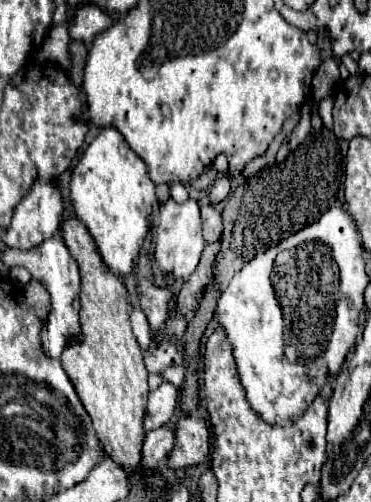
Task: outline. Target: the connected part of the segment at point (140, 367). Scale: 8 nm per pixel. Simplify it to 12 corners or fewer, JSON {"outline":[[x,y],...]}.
{"outline":[[77,218],[81,342],[61,356],[105,454],[141,472],[149,372],[127,290]]}

